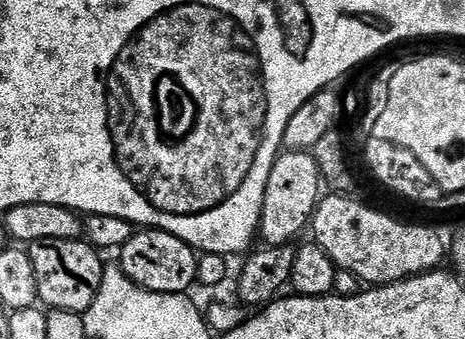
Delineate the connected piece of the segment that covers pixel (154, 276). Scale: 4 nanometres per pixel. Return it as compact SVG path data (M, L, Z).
M156 229L134 230L131 241L119 248L119 266L122 273L135 285L155 293L168 295L183 295L190 289L189 286L198 282L197 263L198 252L192 247L166 231Z

